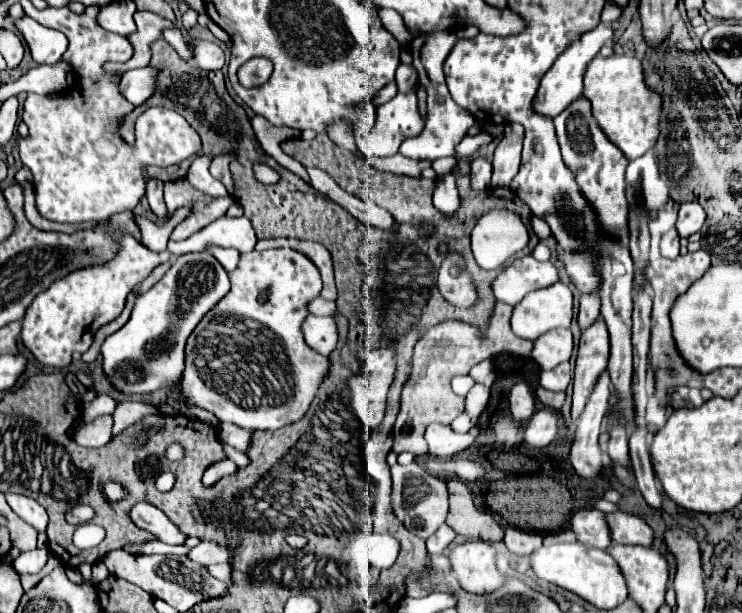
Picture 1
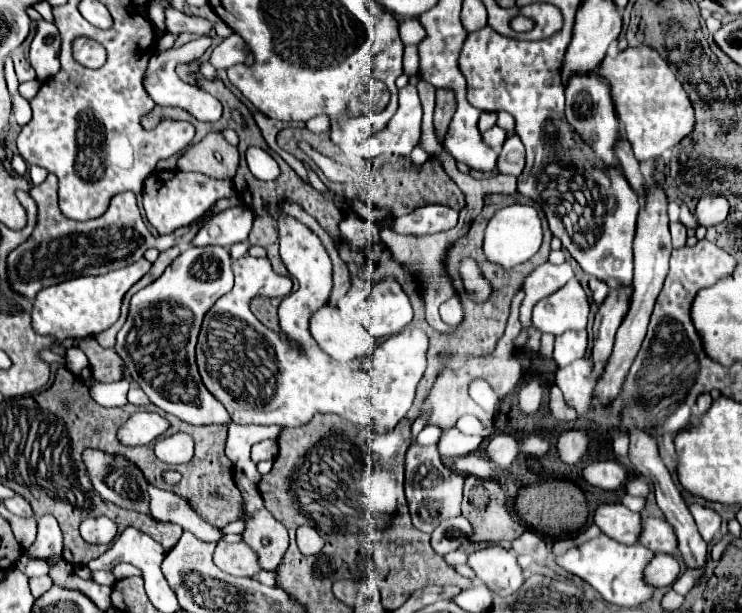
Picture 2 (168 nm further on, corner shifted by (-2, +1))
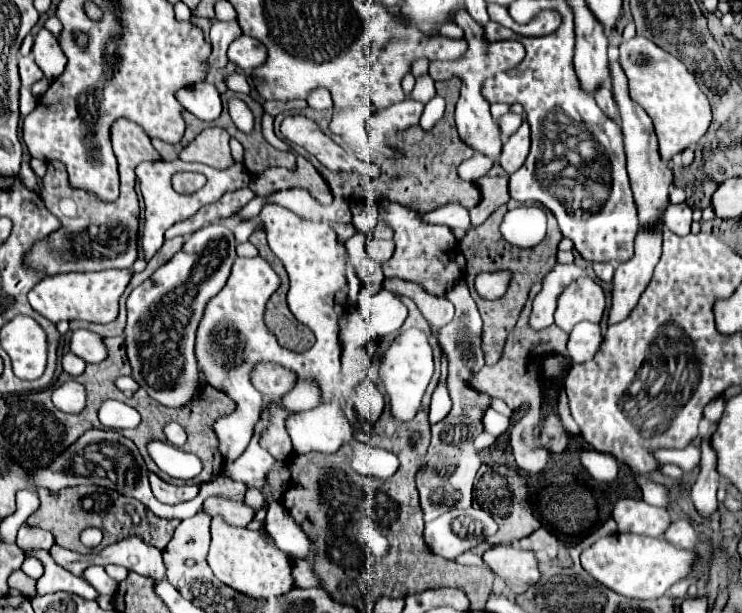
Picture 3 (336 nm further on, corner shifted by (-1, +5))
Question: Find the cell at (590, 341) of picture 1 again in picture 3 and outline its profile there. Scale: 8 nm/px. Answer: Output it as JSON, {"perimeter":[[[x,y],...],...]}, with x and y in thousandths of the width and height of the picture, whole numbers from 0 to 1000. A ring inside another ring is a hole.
{"perimeter":[[[891,361],[885,364],[883,374],[861,374],[858,390],[856,390],[856,416],[853,423],[837,429],[829,436],[829,452],[826,452],[826,475],[823,475],[823,507],[821,507],[821,520],[818,530],[832,530],[837,527],[850,507],[853,501],[858,501],[867,475],[872,471],[877,452],[880,452],[880,439],[885,432],[891,419]]]}

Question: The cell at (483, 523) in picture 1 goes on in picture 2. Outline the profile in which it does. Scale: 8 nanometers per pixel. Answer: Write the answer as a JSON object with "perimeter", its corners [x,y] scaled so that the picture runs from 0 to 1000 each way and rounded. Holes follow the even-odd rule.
{"perimeter":[[[636,775],[628,778],[628,798],[625,798],[625,821],[623,821],[623,837],[631,843],[631,850],[639,856],[642,869],[639,876],[652,876],[652,883],[690,883],[701,876],[709,860],[690,843],[690,837],[682,830],[679,821],[679,804],[671,791],[671,785],[650,785],[639,781]],[[642,791],[650,791],[658,804],[658,821],[642,827],[639,817],[633,814],[633,801],[639,801]]]}

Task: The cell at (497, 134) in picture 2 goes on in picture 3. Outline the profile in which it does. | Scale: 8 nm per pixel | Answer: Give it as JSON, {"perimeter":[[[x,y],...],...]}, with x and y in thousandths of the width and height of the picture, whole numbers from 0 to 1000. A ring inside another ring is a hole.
{"perimeter":[[[681,184],[681,188],[670,197],[670,204],[673,204],[673,210],[675,210],[678,230],[697,214],[697,207],[702,204],[702,197],[705,197],[705,191],[702,191],[702,188],[691,188],[691,184]]]}

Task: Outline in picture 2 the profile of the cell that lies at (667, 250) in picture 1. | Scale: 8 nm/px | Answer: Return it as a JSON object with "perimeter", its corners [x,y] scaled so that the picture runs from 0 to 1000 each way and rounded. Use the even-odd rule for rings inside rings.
{"perimeter":[[[911,361],[911,364],[903,364],[903,377],[906,377],[906,400],[914,406],[919,400],[925,400],[925,370]]]}

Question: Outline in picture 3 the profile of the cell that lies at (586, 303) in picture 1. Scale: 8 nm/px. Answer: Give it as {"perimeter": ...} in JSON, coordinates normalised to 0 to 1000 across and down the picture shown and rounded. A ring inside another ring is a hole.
{"perimeter":[[[802,429],[802,432],[799,432],[799,442],[802,442],[802,449],[805,449],[810,458],[823,462],[823,455],[826,455],[826,432],[821,432],[821,429]]]}

